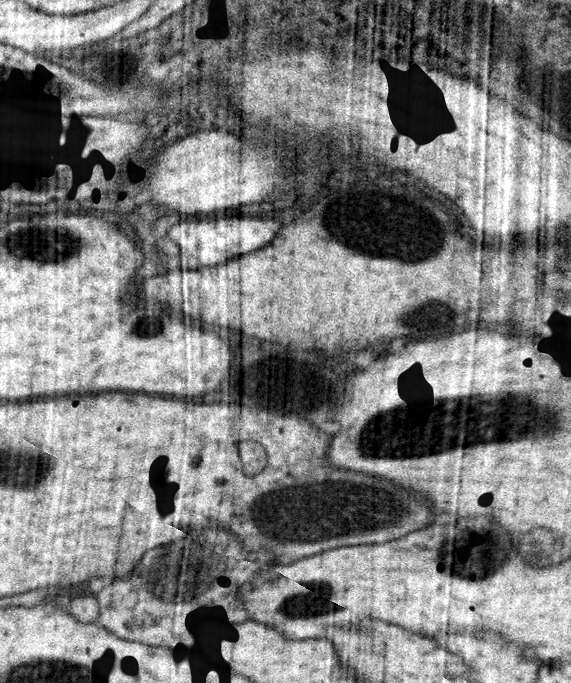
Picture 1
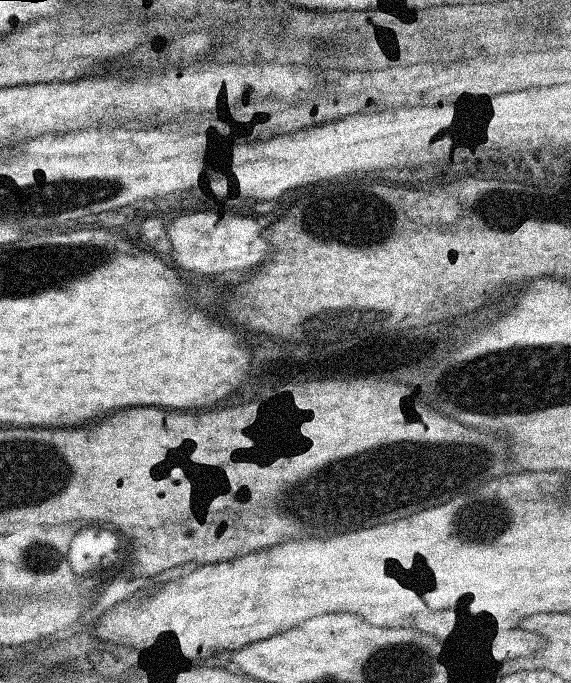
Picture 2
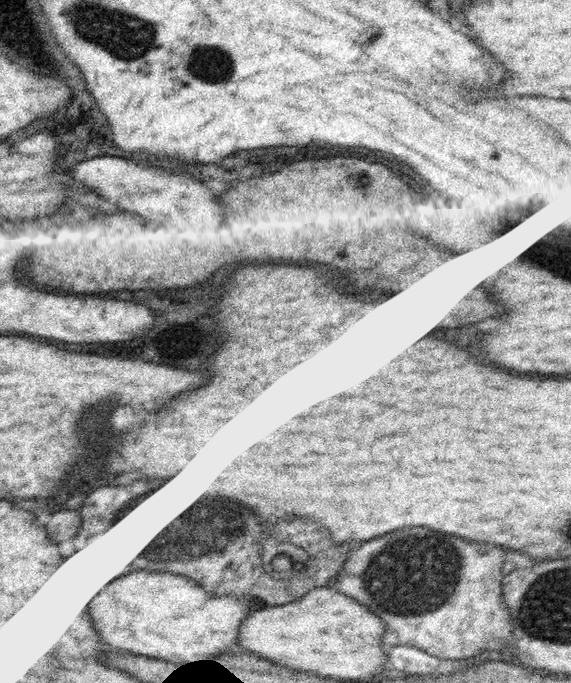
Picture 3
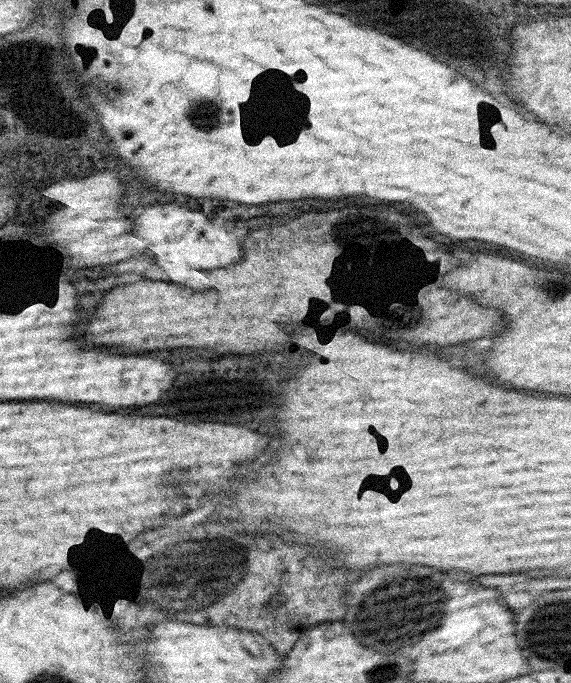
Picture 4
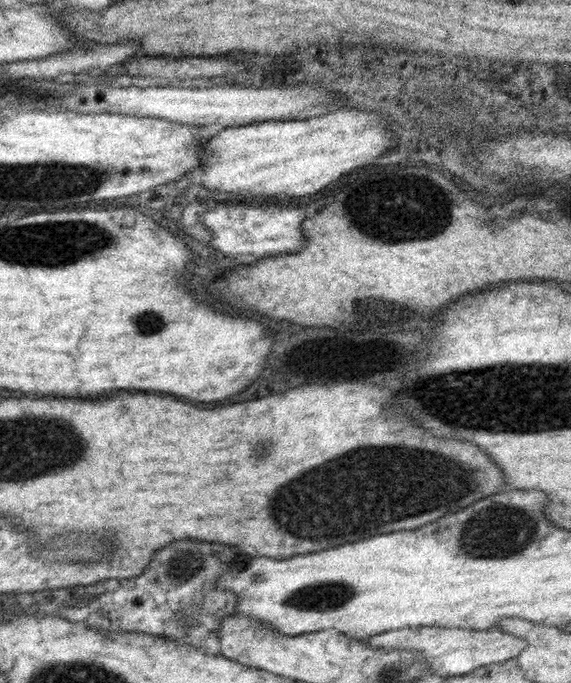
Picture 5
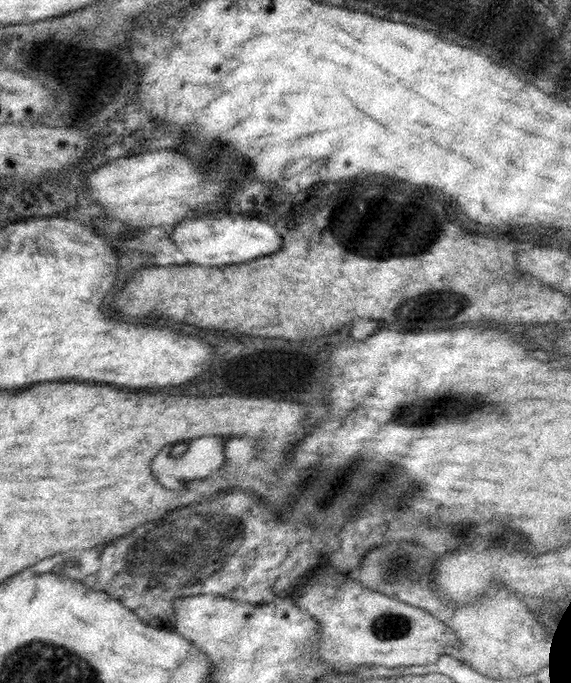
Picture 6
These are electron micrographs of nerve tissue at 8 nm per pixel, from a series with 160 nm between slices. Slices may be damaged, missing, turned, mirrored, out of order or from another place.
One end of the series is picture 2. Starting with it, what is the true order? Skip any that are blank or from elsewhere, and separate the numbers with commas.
2, 5, 1, 6, 4, 3

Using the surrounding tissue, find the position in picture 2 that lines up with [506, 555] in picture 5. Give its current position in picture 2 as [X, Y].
[492, 547]

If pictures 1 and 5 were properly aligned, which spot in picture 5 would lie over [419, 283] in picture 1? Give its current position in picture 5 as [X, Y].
[428, 258]

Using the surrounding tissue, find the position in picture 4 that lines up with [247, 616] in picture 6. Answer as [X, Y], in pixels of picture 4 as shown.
[252, 653]

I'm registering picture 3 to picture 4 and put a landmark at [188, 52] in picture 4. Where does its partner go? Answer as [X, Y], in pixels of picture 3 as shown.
[191, 0]

